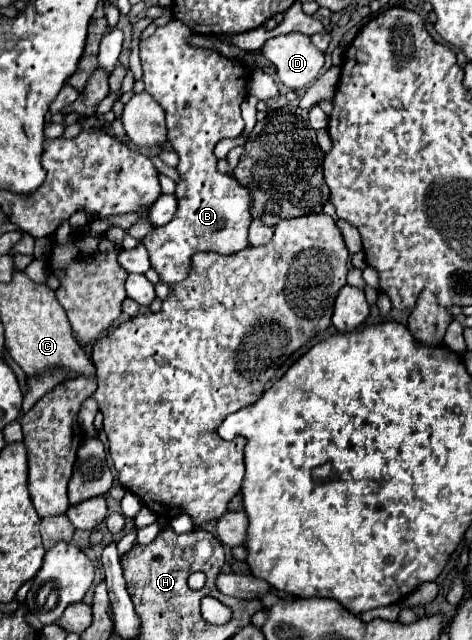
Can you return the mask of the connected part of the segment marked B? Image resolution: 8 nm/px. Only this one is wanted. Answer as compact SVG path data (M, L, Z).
M171 20L165 26L159 26L155 34L145 38L139 46L145 92L149 92L167 114L167 128L169 128L167 138L173 144L175 152L179 154L177 172L183 178L183 182L175 190L179 208L173 220L165 226L155 228L151 234L143 238L143 244L153 260L151 266L159 272L161 282L169 282L169 284L183 282L189 276L191 258L197 252L221 252L225 256L241 252L245 246L249 246L247 230L251 224L249 192L241 184L237 184L235 178L217 172L217 158L213 156L213 148L221 138L237 138L243 130L243 118L239 106L247 98L247 84L251 72L241 60L227 58L217 50L193 46L191 38L193 32L189 32L187 24L183 24L181 20Z

